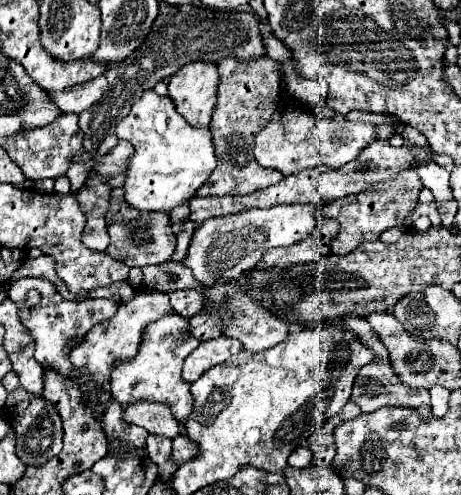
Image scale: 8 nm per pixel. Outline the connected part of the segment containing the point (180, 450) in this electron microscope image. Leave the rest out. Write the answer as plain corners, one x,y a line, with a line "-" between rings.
178,435
172,441
172,453
170,453
170,461
180,465
180,463
188,463
188,459
194,459
200,453
200,449
196,447
196,443
192,443
186,435

